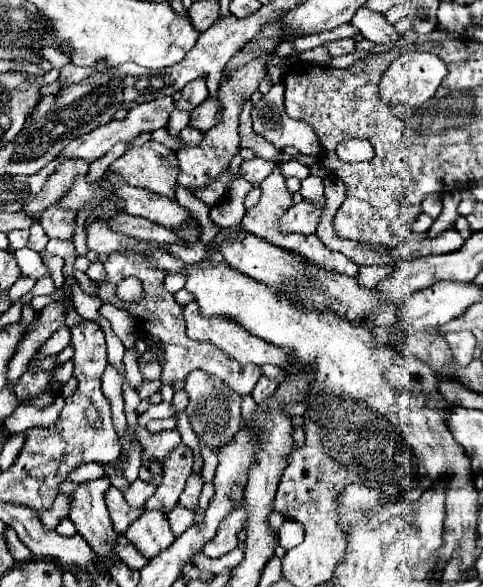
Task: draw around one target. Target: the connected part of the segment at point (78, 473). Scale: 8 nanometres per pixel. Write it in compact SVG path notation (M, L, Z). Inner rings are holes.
M85 463L85 465L77 467L77 469L73 469L67 479L73 481L73 483L85 483L89 479L99 479L103 475L105 475L105 471L103 471L101 465L97 465L97 463Z

